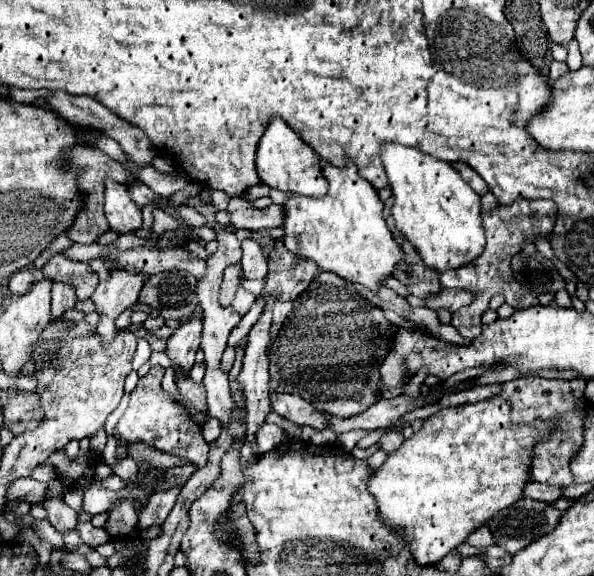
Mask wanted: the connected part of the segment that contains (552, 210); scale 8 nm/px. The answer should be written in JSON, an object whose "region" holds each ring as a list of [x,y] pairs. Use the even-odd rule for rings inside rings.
{"region":[[[519,198],[511,204],[501,204],[489,212],[483,212],[481,216],[483,216],[483,228],[487,236],[487,244],[481,256],[475,258],[471,264],[465,264],[457,270],[447,270],[441,274],[443,288],[461,288],[473,294],[473,302],[461,308],[459,312],[453,312],[453,318],[451,318],[451,326],[455,326],[465,340],[475,340],[481,334],[481,314],[487,310],[491,296],[503,296],[505,302],[513,306],[515,310],[527,310],[531,306],[537,306],[535,300],[529,304],[529,300],[521,296],[519,282],[515,280],[511,270],[511,260],[523,248],[523,242],[537,244],[539,238],[547,238],[551,234],[555,226],[555,218],[557,218],[557,208],[555,208],[555,202],[551,200]]]}

